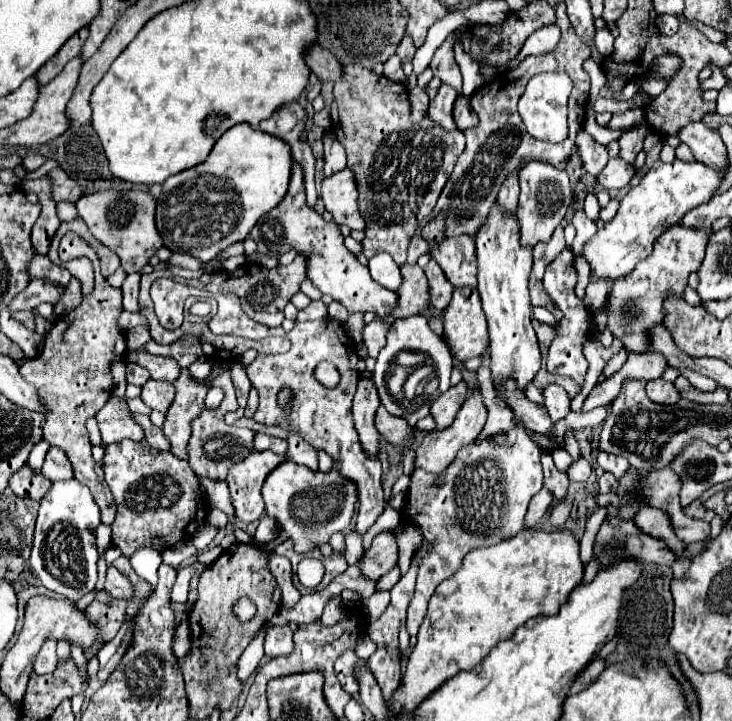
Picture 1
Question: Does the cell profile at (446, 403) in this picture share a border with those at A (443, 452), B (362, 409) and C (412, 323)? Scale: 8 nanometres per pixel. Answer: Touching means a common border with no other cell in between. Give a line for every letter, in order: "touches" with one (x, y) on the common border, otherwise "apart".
A: touches (454, 416)
B: apart
C: touches (444, 391)

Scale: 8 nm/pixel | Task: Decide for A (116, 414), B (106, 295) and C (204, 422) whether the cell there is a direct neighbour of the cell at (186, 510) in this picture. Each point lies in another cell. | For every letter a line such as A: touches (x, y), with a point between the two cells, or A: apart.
A: touches (125, 438)
B: touches (111, 493)
C: touches (191, 468)

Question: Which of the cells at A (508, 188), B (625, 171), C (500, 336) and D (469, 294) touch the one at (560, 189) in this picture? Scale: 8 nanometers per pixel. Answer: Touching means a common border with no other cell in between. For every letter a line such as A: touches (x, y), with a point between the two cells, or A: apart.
A: touches (519, 188)
B: apart
C: touches (519, 231)
D: apart

